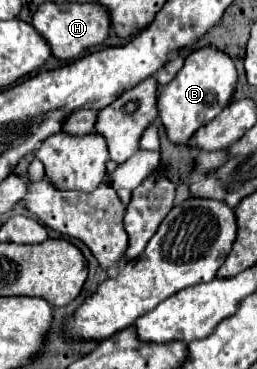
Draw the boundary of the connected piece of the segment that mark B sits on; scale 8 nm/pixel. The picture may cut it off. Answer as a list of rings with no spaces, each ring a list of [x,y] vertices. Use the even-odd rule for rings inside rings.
[[[212,46],[194,50],[186,58],[178,76],[170,84],[162,86],[158,94],[158,116],[166,128],[168,140],[190,148],[190,138],[196,134],[196,130],[212,122],[230,104],[236,80],[236,66],[228,54]]]

